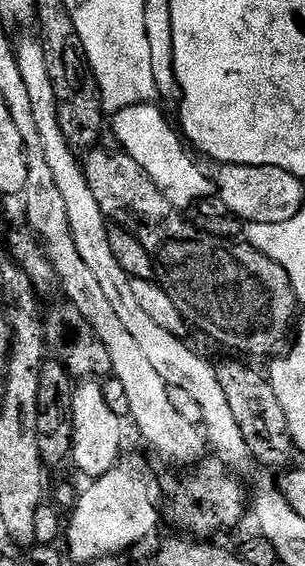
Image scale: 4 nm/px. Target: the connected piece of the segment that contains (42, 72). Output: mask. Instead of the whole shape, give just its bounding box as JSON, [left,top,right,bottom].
[16,37,251,467]

